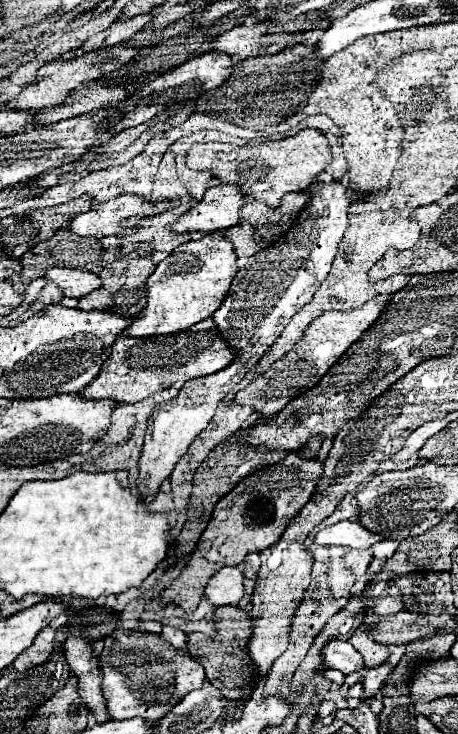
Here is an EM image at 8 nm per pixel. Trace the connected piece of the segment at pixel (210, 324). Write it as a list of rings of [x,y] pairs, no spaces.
[[[208,317],[186,331],[178,331],[172,335],[132,339],[120,337],[116,345],[112,345],[112,353],[104,363],[104,369],[96,375],[92,385],[86,385],[78,395],[84,399],[112,399],[116,403],[136,403],[150,397],[156,391],[164,391],[170,387],[180,389],[188,379],[210,375],[230,365],[234,353],[228,349],[226,341],[216,333],[214,321]]]

